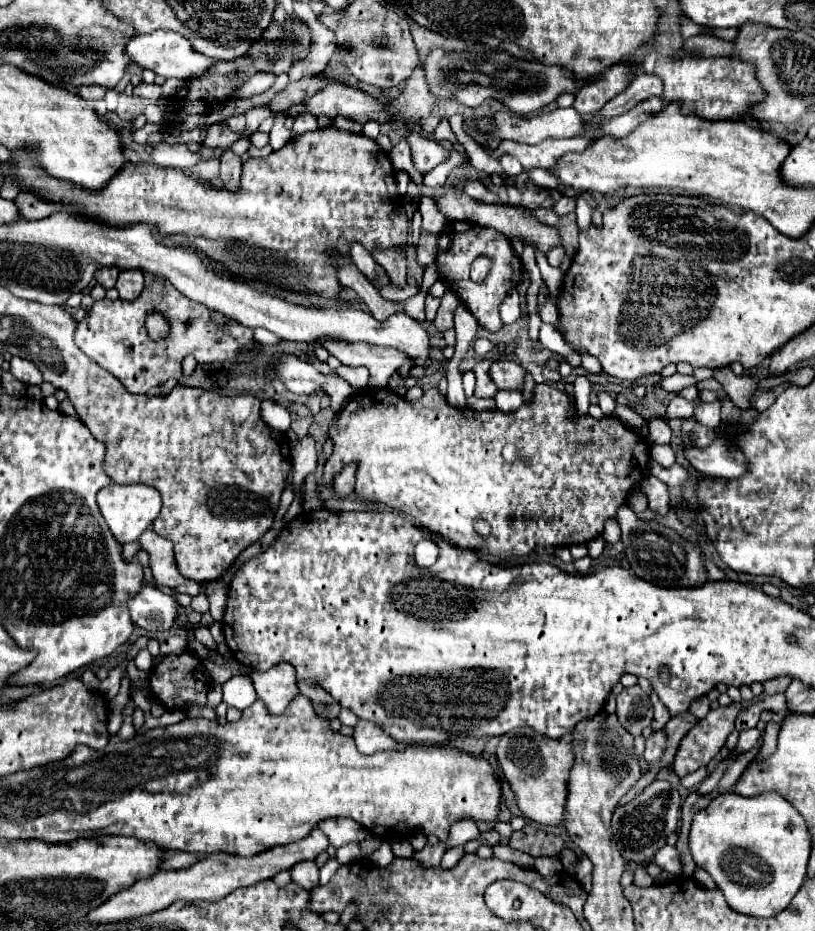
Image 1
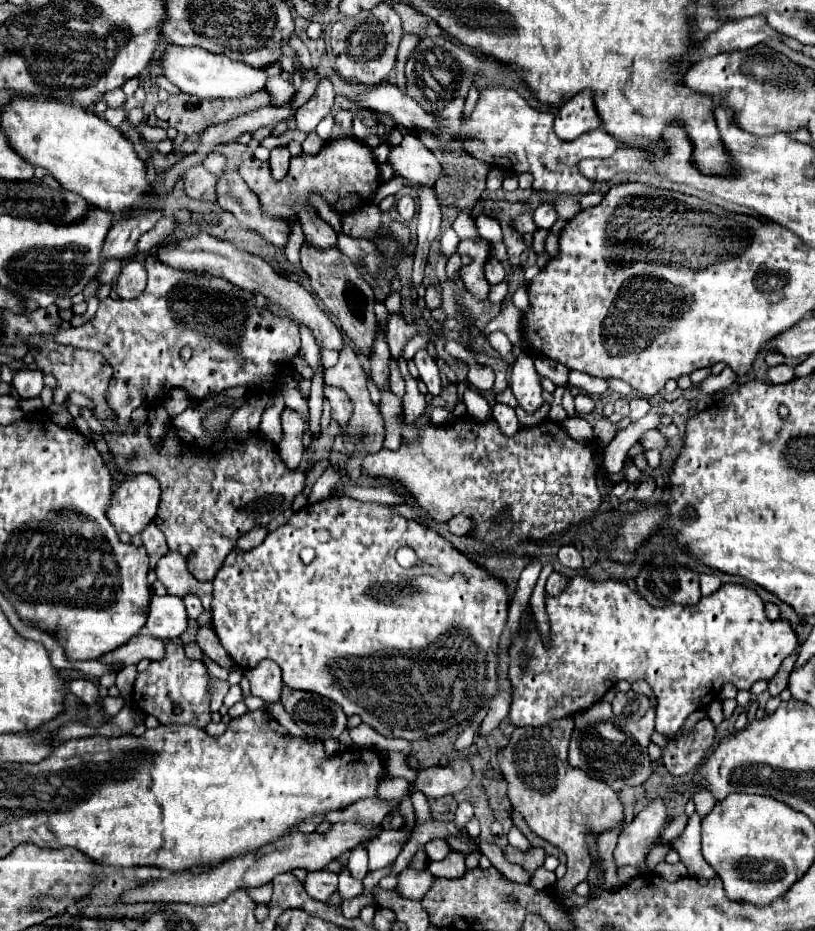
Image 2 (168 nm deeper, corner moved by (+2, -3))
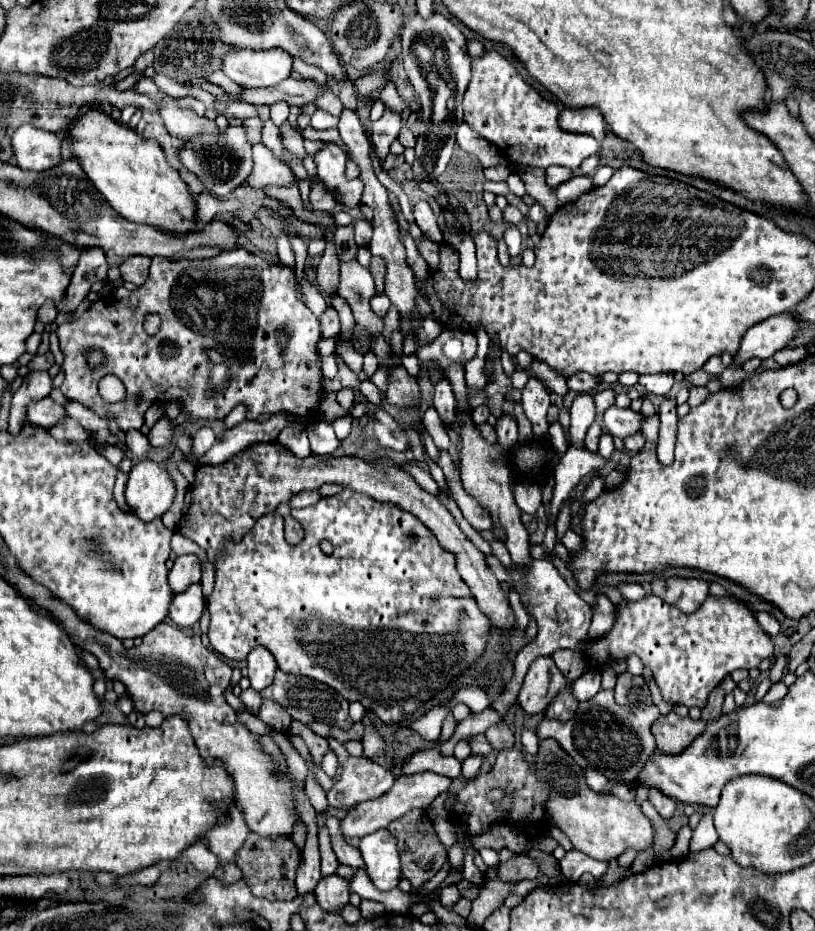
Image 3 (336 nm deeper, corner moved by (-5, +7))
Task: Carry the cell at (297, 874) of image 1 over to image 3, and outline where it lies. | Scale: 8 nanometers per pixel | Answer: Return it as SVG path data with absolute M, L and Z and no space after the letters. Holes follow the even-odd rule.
M332 874L326 876L318 882L316 890L314 890L318 904L322 908L326 908L328 912L336 912L338 908L342 908L344 904L348 904L348 896L350 896L350 880Z

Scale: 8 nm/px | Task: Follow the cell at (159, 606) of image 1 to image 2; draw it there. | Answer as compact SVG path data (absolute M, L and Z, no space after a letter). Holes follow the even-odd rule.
M153 594L149 606L149 618L143 630L165 642L165 640L179 638L185 632L187 622L189 618L181 598Z

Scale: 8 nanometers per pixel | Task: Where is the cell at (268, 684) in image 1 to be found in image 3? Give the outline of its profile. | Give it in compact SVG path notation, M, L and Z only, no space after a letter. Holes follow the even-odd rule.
M262 646L254 648L248 654L246 662L248 662L248 678L250 678L254 690L264 690L266 686L270 686L274 682L278 664L266 648L262 648Z

